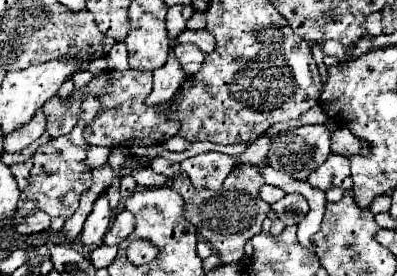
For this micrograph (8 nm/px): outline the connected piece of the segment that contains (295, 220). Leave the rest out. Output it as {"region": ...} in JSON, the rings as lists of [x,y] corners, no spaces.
{"region":[[[285,194],[285,198],[279,200],[279,202],[275,202],[275,204],[271,204],[271,208],[279,214],[279,220],[285,226],[299,224],[305,218],[307,210],[309,210],[307,200],[301,194]]]}

